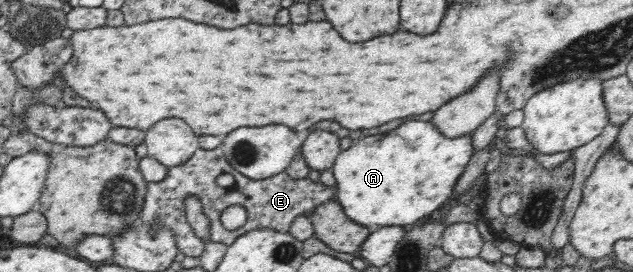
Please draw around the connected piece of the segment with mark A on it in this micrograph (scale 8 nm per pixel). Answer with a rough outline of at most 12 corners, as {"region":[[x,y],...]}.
{"region":[[407,121],[343,150],[334,197],[371,229],[433,217],[473,155]]}

